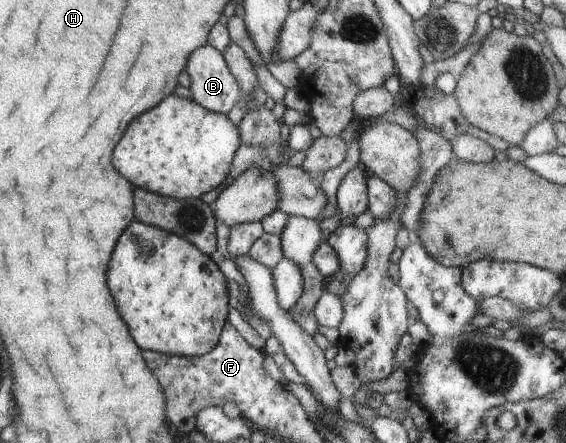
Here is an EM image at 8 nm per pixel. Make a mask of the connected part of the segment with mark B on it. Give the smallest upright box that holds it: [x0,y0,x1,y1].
[186,46,241,116]

